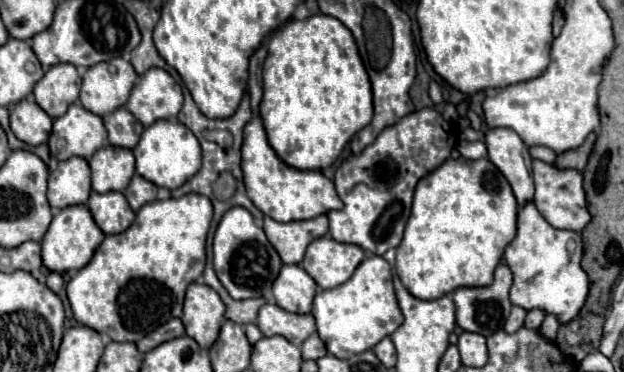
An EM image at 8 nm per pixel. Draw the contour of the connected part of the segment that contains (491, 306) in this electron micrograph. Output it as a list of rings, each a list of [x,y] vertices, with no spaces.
[[[498,265],[494,273],[494,283],[488,287],[460,287],[452,293],[456,303],[456,323],[470,333],[480,333],[484,337],[494,335],[500,331],[510,315],[512,303],[508,299],[508,291],[512,287],[512,271],[506,265]]]

